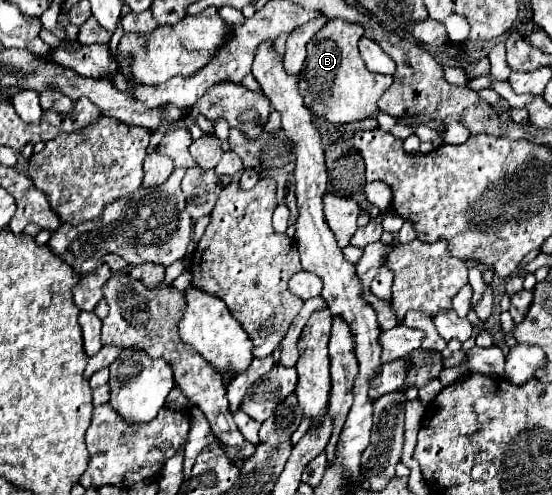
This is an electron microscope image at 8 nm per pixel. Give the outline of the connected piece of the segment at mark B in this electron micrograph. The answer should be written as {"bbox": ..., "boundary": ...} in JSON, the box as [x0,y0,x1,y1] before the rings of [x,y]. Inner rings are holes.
{"bbox":[297,19,393,123],"boundary":[[[333,19],[307,43],[307,60],[297,75],[299,89],[303,99],[307,95],[305,107],[313,115],[321,115],[327,123],[351,123],[375,115],[379,111],[379,97],[393,83],[393,77],[375,75],[365,69],[365,63],[357,49],[361,37],[361,25],[341,23],[341,19]]]}

